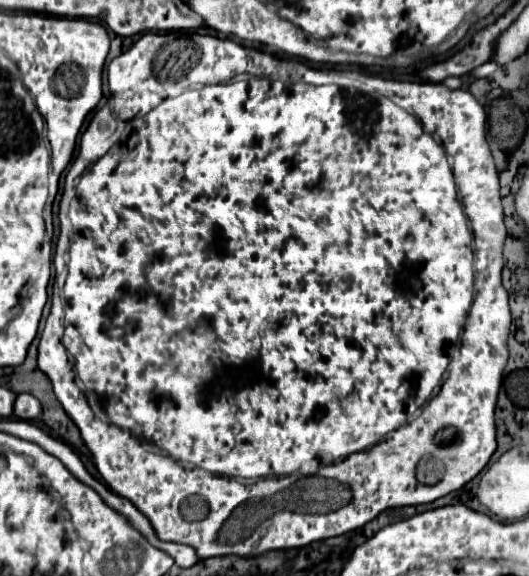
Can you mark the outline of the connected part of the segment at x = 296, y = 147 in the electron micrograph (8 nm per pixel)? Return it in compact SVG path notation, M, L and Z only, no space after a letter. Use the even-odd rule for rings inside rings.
M145 33L129 51L121 53L109 63L107 73L109 73L111 97L107 105L101 107L99 113L95 113L89 127L85 129L81 137L79 155L75 157L65 177L65 191L59 205L61 235L57 239L53 257L57 275L51 297L53 305L59 305L61 309L59 307L51 309L49 321L45 323L45 329L41 333L37 361L39 369L53 383L57 401L81 431L85 445L93 453L95 467L109 485L109 489L129 499L149 519L151 527L155 529L161 541L189 545L195 549L197 557L207 559L221 555L253 557L273 549L297 549L313 541L329 539L359 529L389 507L431 503L451 491L461 489L467 481L471 481L487 465L489 457L497 447L495 403L503 379L503 369L509 359L507 339L511 327L509 293L501 283L503 245L507 239L507 229L503 225L499 175L485 139L487 115L481 103L467 89L449 89L443 83L413 85L405 81L364 75L356 69L340 71L335 68L311 68L294 59L279 58L259 49L247 49L231 39L217 39L199 33L189 33L189 39L179 37L175 33ZM138 116L143 116L141 123L132 121ZM355 179L367 181L369 187L373 189L367 201L361 197L363 191L367 193L367 187L365 189L357 187L359 183ZM67 210L71 221L67 219ZM61 287L65 293L65 303L59 299ZM69 355L75 357L73 361L77 367L77 375L83 381L85 389L99 399L107 423L93 415L85 395L75 385L76 374L69 363ZM445 369L448 374L445 383L441 385L441 391L422 407L421 414L415 421L407 422L407 419L431 397ZM449 425L461 433L461 439L448 445L433 441L433 435ZM134 435L141 435L144 440L153 441L169 456L157 455L149 448L144 449L142 440ZM439 455L441 455L439 461L445 463L443 479L435 485L419 483L415 477L419 461L425 461L427 457L437 459ZM317 471L323 477L331 477L349 485L353 497L347 503L347 507L319 515L319 513L299 513L267 505L271 497L275 501L275 493L281 493L285 487L293 483L291 477L295 473L305 477L317 475Z

